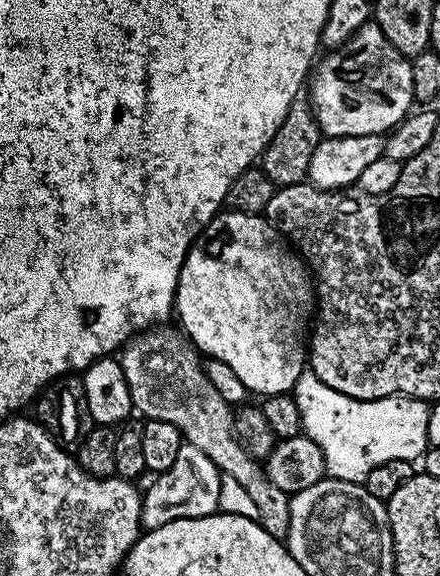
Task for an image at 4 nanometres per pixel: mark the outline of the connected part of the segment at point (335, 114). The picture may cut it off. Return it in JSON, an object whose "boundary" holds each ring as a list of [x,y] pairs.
{"boundary":[[[374,21],[361,25],[343,46],[326,54],[309,79],[310,109],[324,136],[383,135],[412,110],[415,94],[410,62],[385,41],[385,33]]]}

